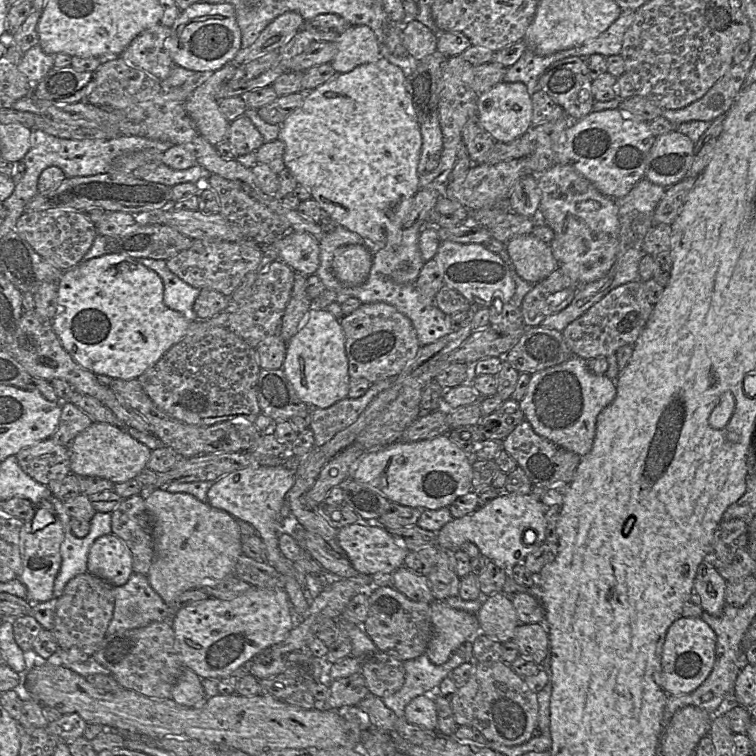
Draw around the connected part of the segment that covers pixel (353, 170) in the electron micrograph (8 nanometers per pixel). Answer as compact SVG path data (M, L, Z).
M383 56L376 62L362 64L350 72L336 73L324 84L305 92L302 105L281 123L278 135L278 139L285 144L284 164L293 173L297 183L310 191L311 198L319 204L330 219L349 231L359 234L365 240L371 241L375 245L375 251L382 248L393 249L399 246L402 240L403 221L409 213L415 194L419 190L418 163L422 147L422 135L415 109L406 88L406 80L402 69L390 63Z

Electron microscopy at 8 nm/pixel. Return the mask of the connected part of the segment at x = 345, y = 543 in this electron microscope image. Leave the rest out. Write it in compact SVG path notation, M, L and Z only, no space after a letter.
M350 524L339 529L337 542L362 574L392 574L404 565L408 549L385 528Z

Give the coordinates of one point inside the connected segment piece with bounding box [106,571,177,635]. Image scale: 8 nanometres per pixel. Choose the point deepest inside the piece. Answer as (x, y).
(137, 604)

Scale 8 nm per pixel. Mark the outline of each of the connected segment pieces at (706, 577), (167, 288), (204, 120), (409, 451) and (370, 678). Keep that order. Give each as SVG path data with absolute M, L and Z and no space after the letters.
M703 561L697 568L693 590L701 598L703 610L713 616L721 616L725 602L727 581L719 571Z
M151 258L138 259L142 265L155 271L162 279L164 286L164 304L191 321L196 321L197 315L193 310L193 304L199 295L200 289L195 288L172 273L165 260Z
M228 63L213 72L184 102L185 110L198 131L213 146L227 140L230 125L219 109L216 93L232 79L236 68Z
M448 434L415 442L396 441L377 451L365 452L353 465L352 478L374 488L390 502L429 510L447 507L458 497L472 491L469 455L456 445Z
M375 651L361 661L363 675L370 694L384 698L398 691L404 684L404 661L382 651Z

